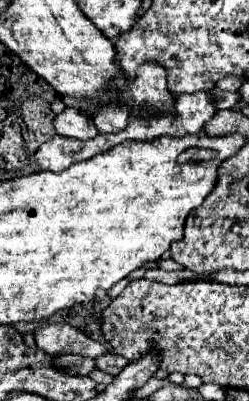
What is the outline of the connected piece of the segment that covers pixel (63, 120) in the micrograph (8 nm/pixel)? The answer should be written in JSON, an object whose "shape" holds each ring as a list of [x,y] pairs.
{"shape":[[[67,107],[61,115],[55,117],[55,129],[63,137],[73,137],[73,139],[83,139],[83,141],[99,135],[93,123],[93,117],[73,107]]]}

